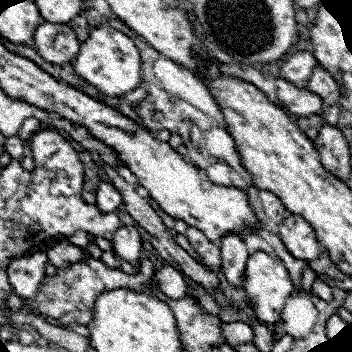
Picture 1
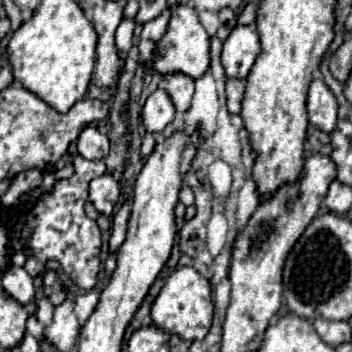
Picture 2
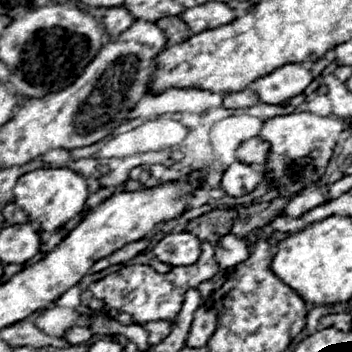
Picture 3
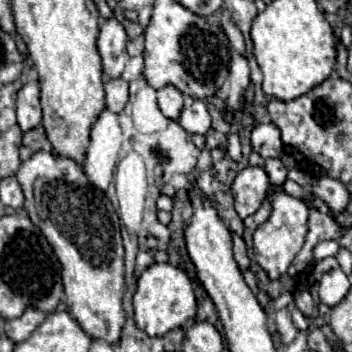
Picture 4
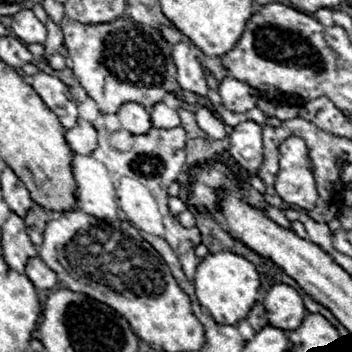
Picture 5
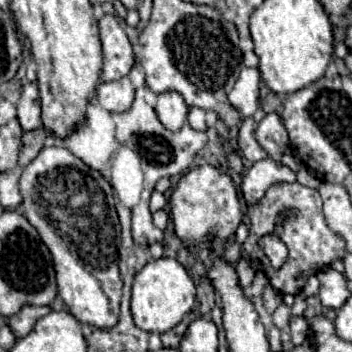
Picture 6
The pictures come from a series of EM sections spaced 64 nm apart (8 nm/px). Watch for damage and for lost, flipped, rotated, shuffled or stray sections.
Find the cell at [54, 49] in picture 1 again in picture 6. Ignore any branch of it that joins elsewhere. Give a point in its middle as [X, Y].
[200, 345]

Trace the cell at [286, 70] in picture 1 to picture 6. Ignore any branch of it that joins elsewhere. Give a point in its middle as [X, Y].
[9, 196]

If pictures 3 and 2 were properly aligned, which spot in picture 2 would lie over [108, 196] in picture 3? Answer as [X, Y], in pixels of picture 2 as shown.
[172, 247]

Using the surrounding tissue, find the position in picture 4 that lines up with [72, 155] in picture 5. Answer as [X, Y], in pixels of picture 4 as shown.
[98, 104]

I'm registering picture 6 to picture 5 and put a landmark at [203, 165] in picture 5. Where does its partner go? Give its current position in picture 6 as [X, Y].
[205, 181]

